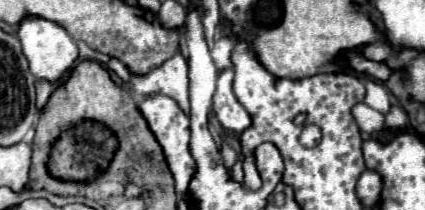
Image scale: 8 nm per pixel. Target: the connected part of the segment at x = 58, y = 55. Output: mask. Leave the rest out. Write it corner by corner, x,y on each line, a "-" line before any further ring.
26,17
18,25
18,37
24,49
26,59
30,61
30,71
36,79
46,79
46,81
60,81
66,71
70,71
78,59
78,47
72,41
72,37
60,27
58,23
40,19
40,17

